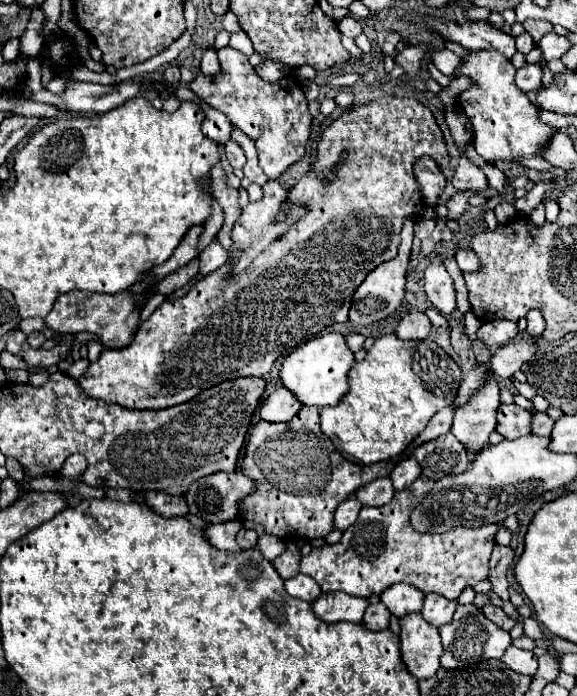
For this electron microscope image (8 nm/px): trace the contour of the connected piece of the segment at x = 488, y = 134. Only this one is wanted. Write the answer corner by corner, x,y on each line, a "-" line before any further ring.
496,50
472,52
468,58
464,58
464,66
458,68
456,74
470,76
474,80
474,86
462,92
456,104
460,104
464,114
468,114
476,132
474,148
484,160
496,162
542,156
542,152
548,148
550,138
556,134
556,128
540,120
540,108
532,104
528,96
514,84
516,68
508,58

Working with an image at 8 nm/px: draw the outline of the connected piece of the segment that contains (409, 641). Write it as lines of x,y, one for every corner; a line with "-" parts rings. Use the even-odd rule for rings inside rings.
420,612
402,616
400,628
402,660
408,672
418,680
432,678
440,668
440,656
444,652
438,628
428,624

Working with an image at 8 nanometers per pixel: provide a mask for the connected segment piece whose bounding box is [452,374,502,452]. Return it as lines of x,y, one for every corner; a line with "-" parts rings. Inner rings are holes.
486,374
482,388
472,394
464,408
456,408
452,434
466,446
468,452
478,452
488,444
488,436
496,428
496,412
500,404
500,386
496,376

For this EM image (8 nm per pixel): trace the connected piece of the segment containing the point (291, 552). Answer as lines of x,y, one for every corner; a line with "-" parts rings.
290,540
290,542
286,542
286,550
272,564
280,572
280,576
284,580
288,580
288,578
300,574
300,560
302,560
302,554
300,554
298,542

